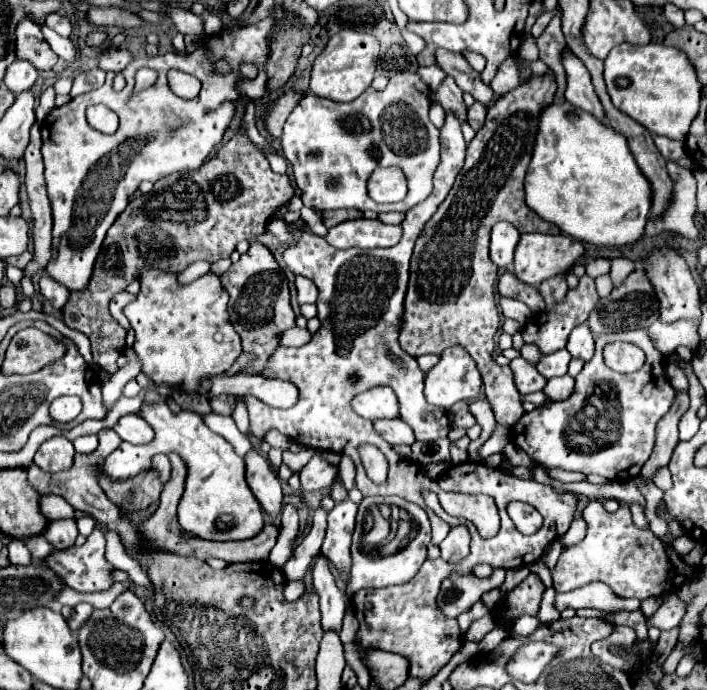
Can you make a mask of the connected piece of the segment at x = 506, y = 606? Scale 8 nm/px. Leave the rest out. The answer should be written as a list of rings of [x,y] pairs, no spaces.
[[[528,574],[510,594],[508,598],[500,604],[500,608],[496,610],[496,620],[500,624],[510,624],[512,620],[516,620],[518,614],[530,614],[536,616],[538,608],[540,608],[540,600],[542,600],[542,592],[544,592],[544,584],[536,574]]]

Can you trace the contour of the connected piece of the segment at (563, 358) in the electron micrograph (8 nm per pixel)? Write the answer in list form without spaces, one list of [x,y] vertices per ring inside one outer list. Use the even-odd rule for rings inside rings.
[[[560,350],[560,352],[552,352],[546,354],[538,360],[536,368],[544,378],[556,378],[556,376],[564,376],[568,372],[568,362],[570,362],[570,354],[568,350]]]

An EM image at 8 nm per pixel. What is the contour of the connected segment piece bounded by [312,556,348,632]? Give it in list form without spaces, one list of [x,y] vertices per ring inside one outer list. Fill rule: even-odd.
[[[322,556],[314,562],[312,576],[314,576],[316,594],[320,596],[320,612],[322,612],[320,624],[322,624],[322,630],[324,632],[340,632],[348,596],[338,590],[336,582],[334,582],[334,574],[330,572],[328,560],[324,560]]]

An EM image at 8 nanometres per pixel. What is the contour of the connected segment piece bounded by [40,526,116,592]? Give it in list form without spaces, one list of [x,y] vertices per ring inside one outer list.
[[[104,526],[94,528],[94,532],[88,536],[84,546],[72,546],[68,550],[58,550],[48,554],[44,560],[40,560],[42,564],[46,564],[66,588],[72,588],[76,592],[104,592],[108,590],[114,580],[112,580],[112,572],[116,570],[108,560],[106,560],[106,540],[104,540]]]

